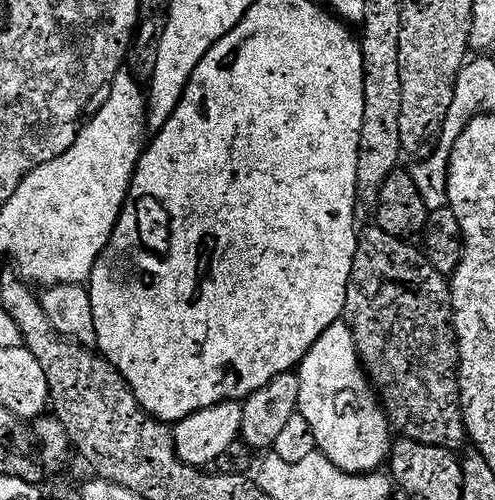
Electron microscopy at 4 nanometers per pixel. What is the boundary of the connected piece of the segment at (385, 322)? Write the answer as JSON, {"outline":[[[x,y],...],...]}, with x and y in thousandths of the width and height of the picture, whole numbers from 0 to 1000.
{"outline":[[[747,452],[745,458],[727,466],[721,482],[721,506],[713,518],[713,538],[709,556],[701,572],[701,604],[697,606],[695,646],[703,648],[709,668],[717,676],[721,712],[729,718],[729,732],[737,740],[737,750],[745,754],[768,802],[770,814],[778,818],[778,830],[786,834],[786,846],[796,858],[810,862],[808,870],[822,880],[836,880],[848,888],[861,888],[873,896],[905,896],[909,900],[931,900],[943,888],[943,866],[939,862],[939,830],[931,818],[931,754],[927,738],[931,732],[931,710],[923,698],[923,664],[915,658],[915,588],[911,568],[901,554],[871,532],[857,502],[842,496],[840,486],[824,478],[808,480],[790,468],[782,468],[766,454]]]}

